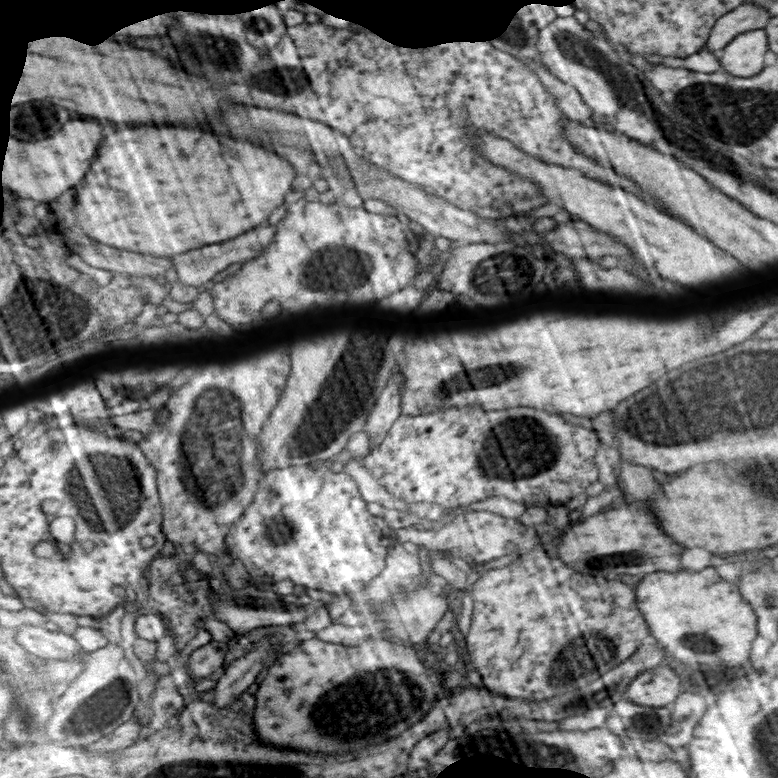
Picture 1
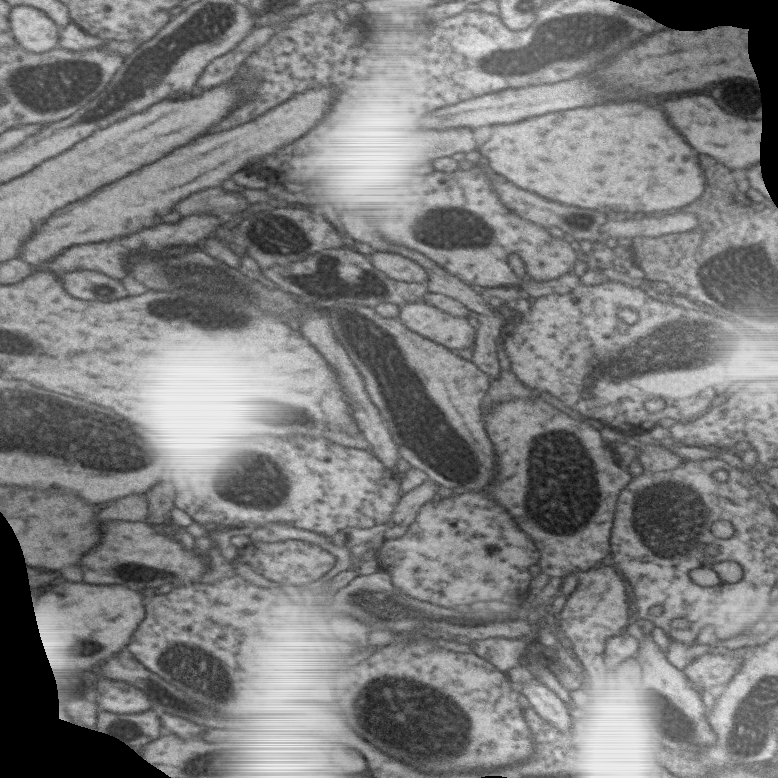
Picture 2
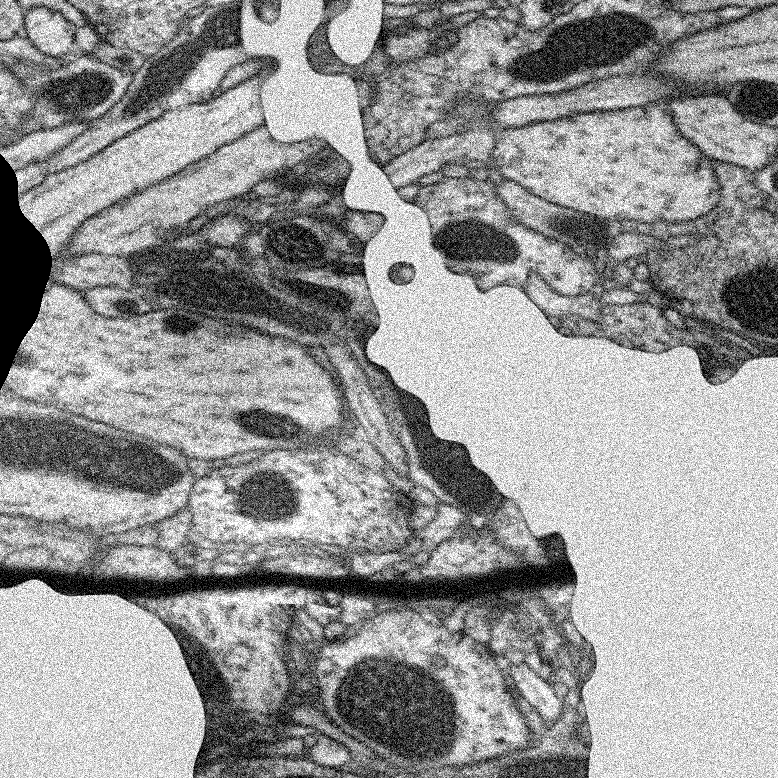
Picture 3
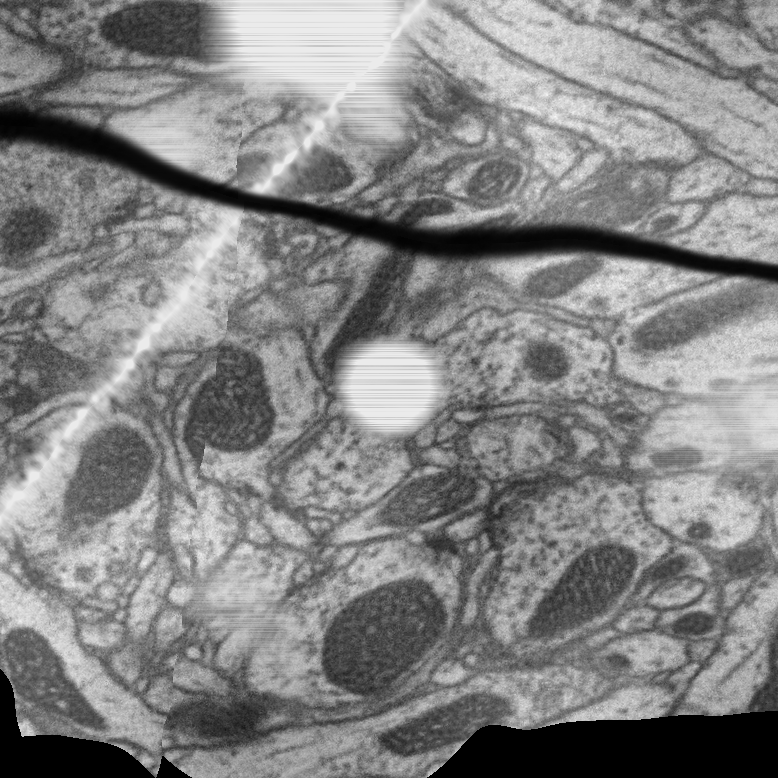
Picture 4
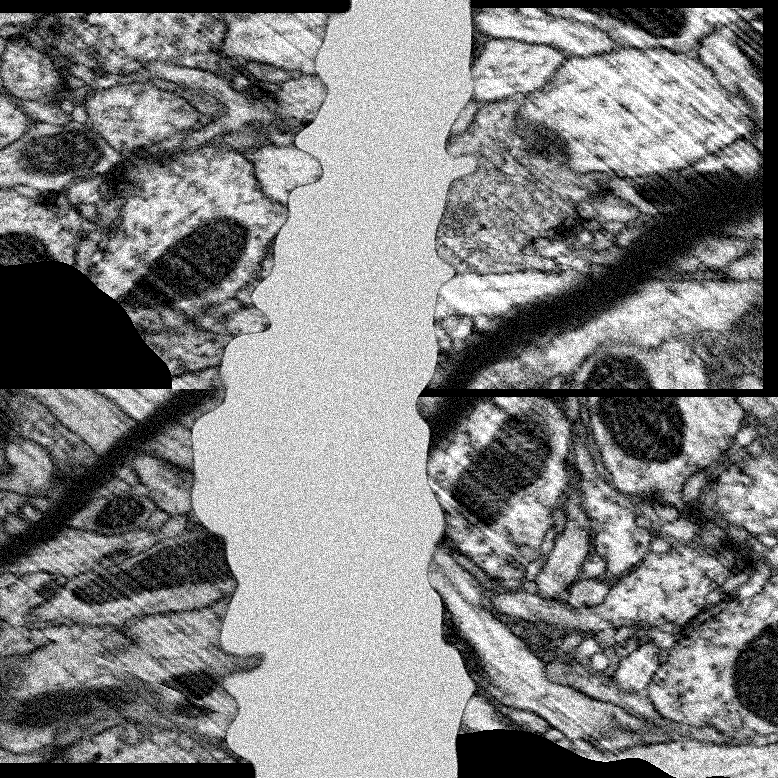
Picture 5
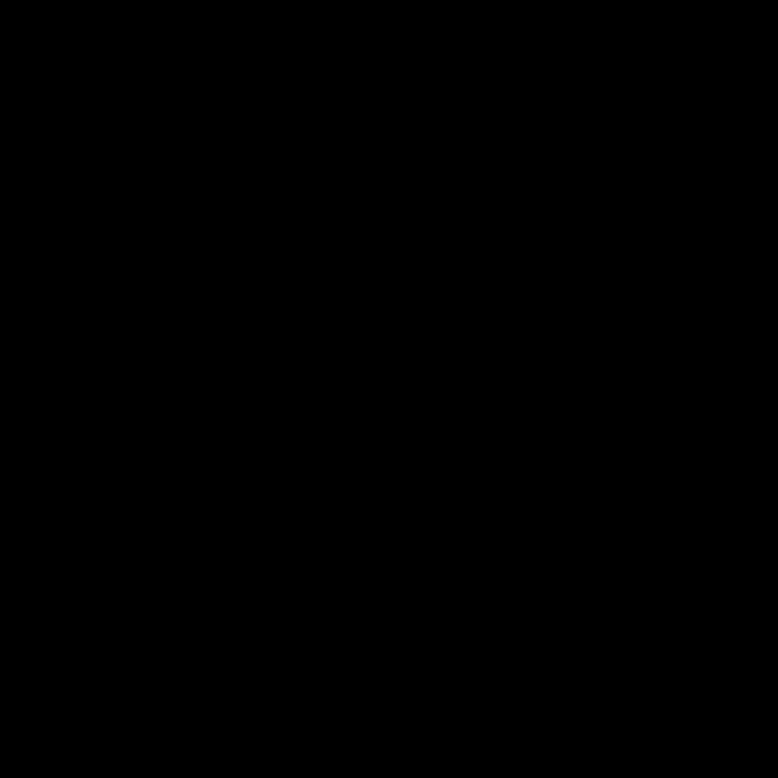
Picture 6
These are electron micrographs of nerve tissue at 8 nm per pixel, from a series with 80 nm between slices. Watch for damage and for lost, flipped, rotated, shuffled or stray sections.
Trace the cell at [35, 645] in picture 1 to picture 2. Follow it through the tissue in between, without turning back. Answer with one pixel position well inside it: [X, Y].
[710, 670]

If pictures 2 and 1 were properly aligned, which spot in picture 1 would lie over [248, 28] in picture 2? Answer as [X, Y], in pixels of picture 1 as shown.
[533, 52]

